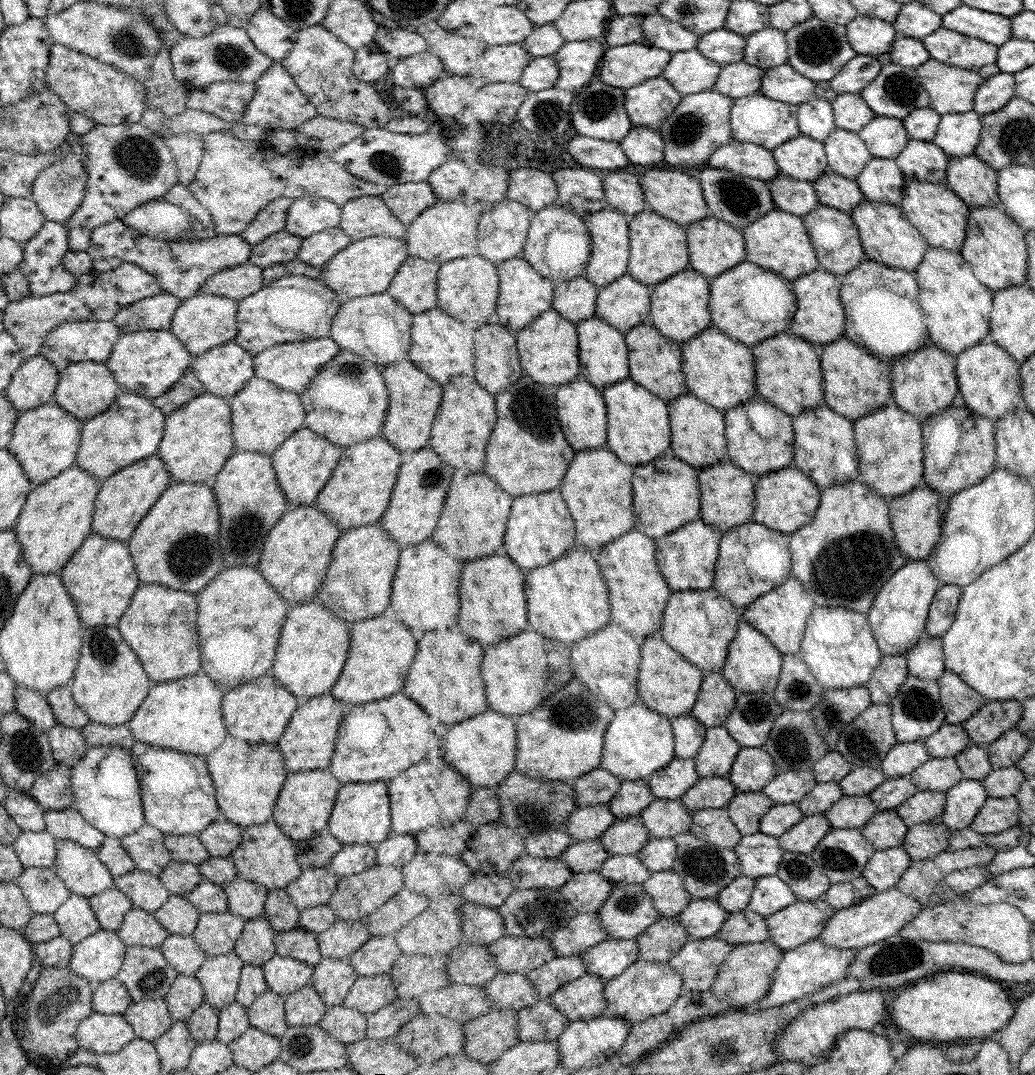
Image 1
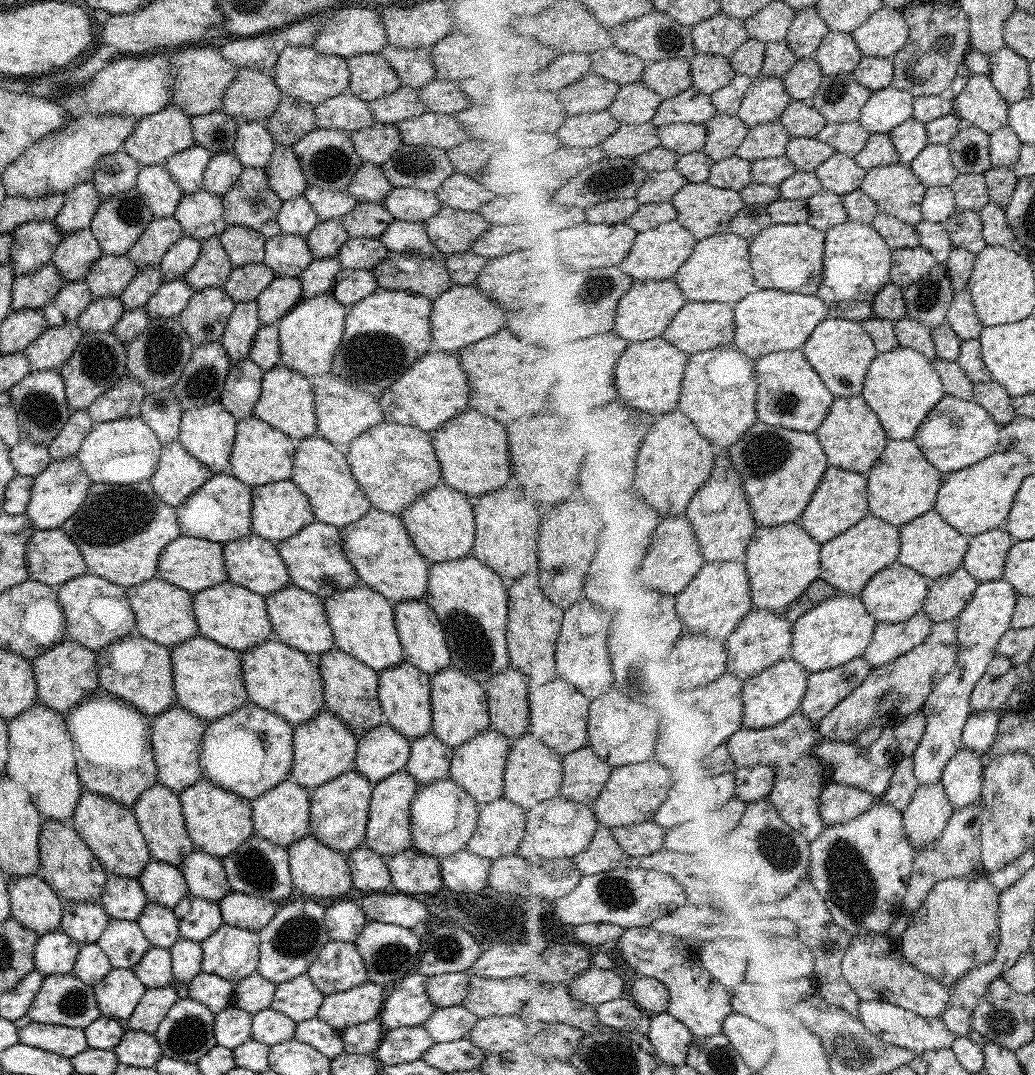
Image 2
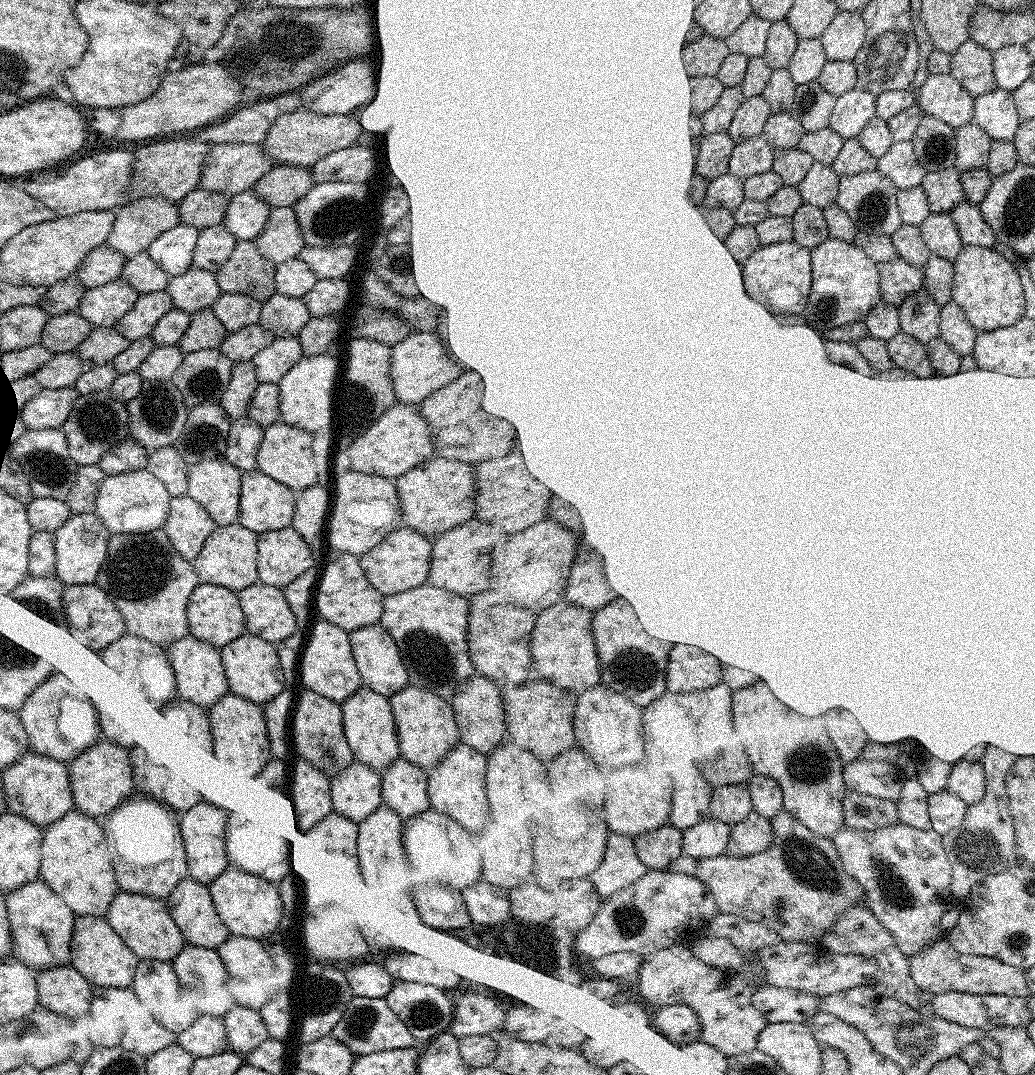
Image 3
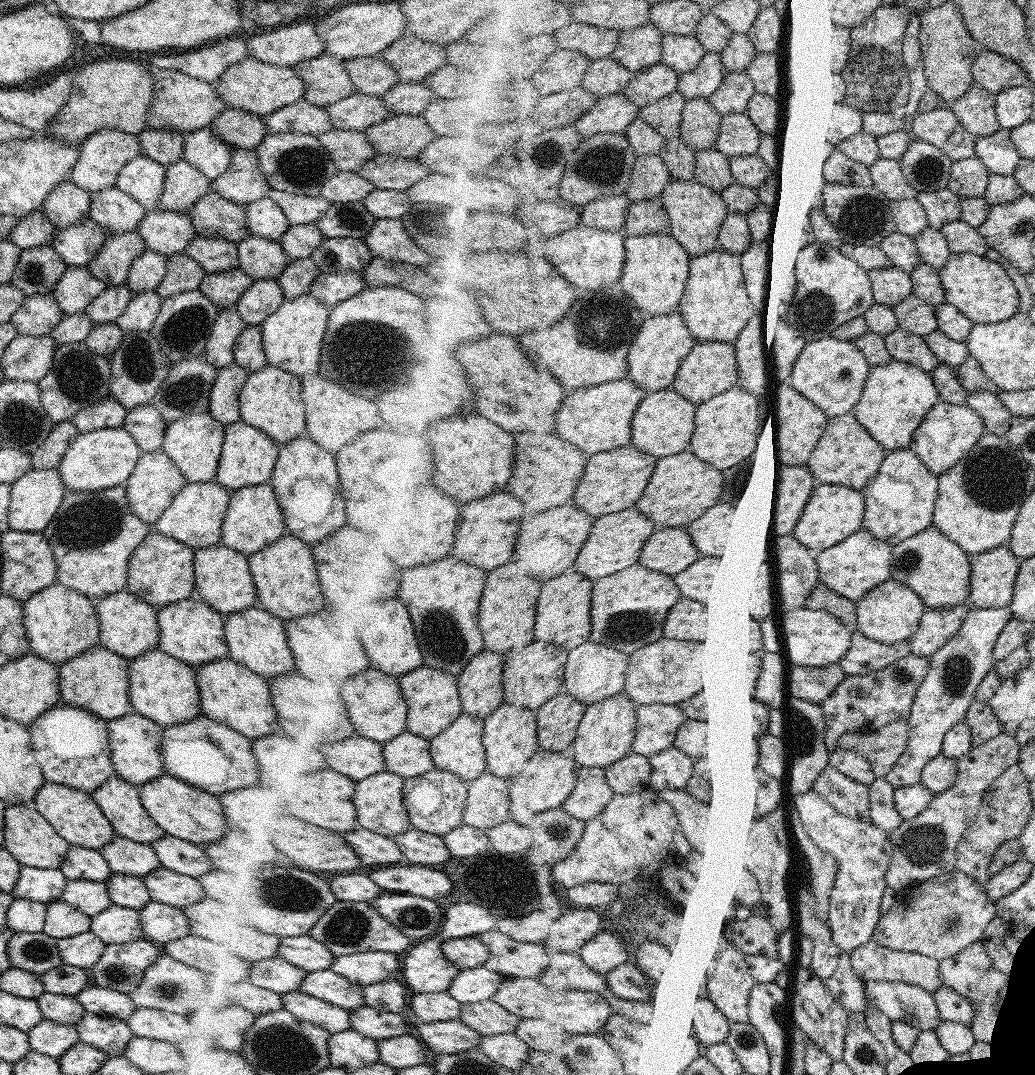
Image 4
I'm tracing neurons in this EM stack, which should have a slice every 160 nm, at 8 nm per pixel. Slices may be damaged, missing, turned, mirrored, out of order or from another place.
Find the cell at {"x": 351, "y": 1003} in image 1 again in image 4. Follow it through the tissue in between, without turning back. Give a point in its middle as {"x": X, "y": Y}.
{"x": 565, "y": 70}

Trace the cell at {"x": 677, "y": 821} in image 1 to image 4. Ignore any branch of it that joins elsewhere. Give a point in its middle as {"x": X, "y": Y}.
{"x": 261, "y": 261}

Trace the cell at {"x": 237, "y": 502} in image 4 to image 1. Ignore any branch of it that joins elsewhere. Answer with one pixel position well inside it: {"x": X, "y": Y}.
{"x": 688, "y": 559}

